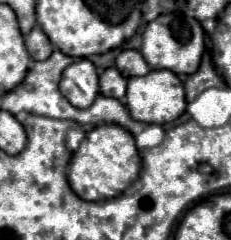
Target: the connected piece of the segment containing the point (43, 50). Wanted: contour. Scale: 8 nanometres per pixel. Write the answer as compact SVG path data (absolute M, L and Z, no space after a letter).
M35 26L25 36L25 46L27 46L27 52L31 54L33 60L47 60L51 56L51 52L53 52L53 44L45 36L45 32L41 32L39 26Z

